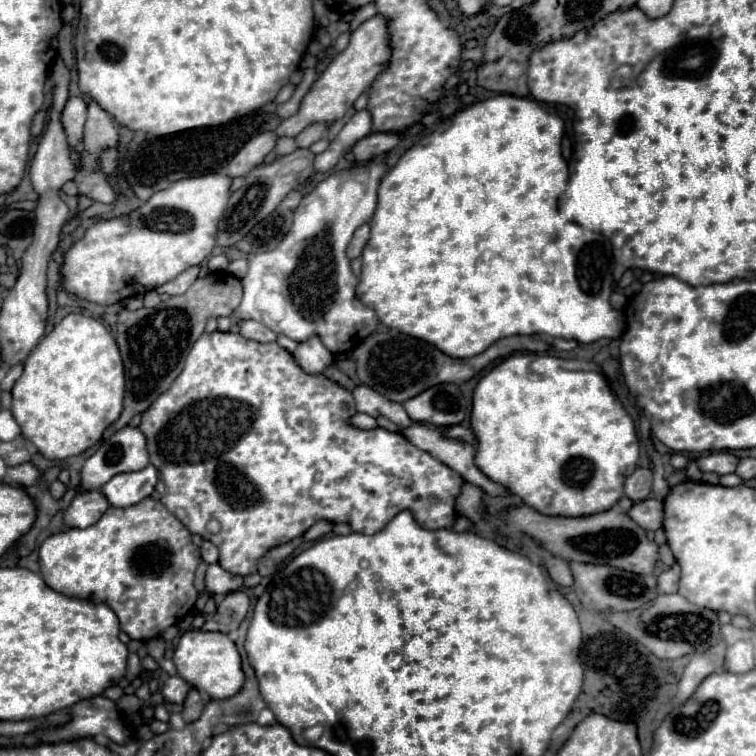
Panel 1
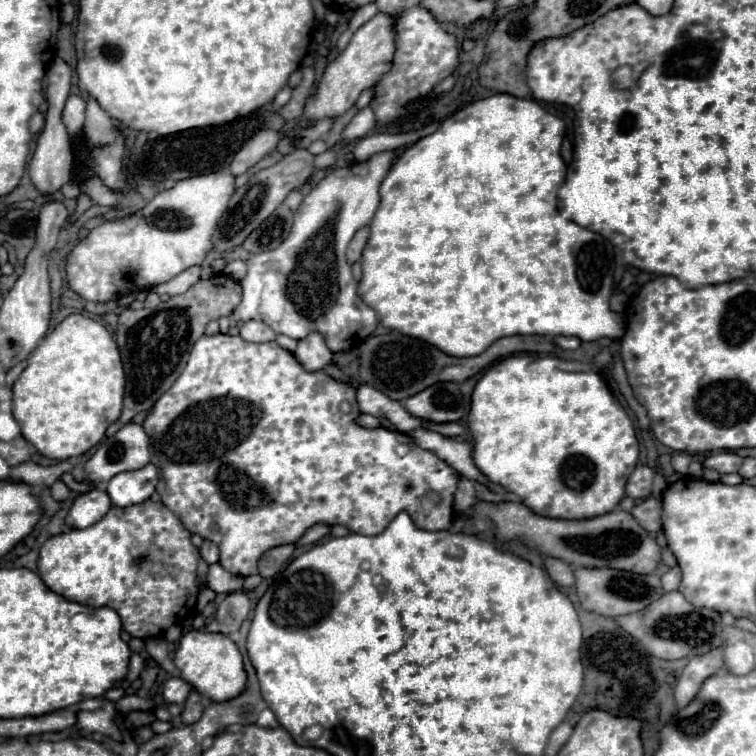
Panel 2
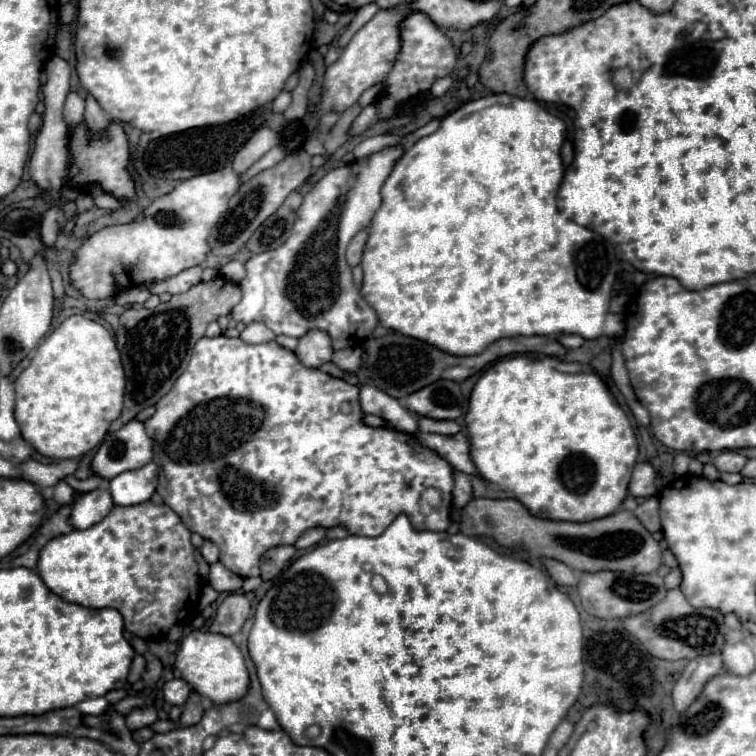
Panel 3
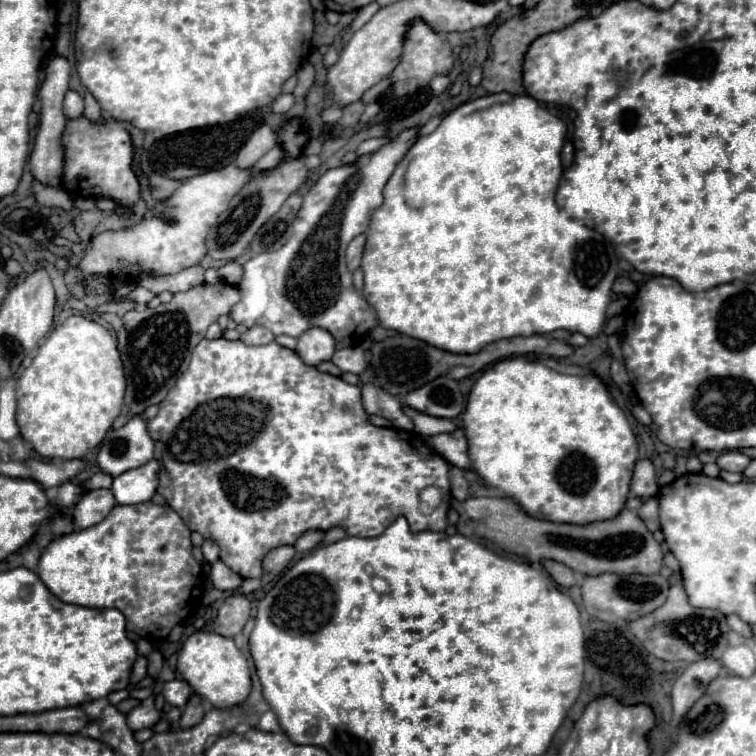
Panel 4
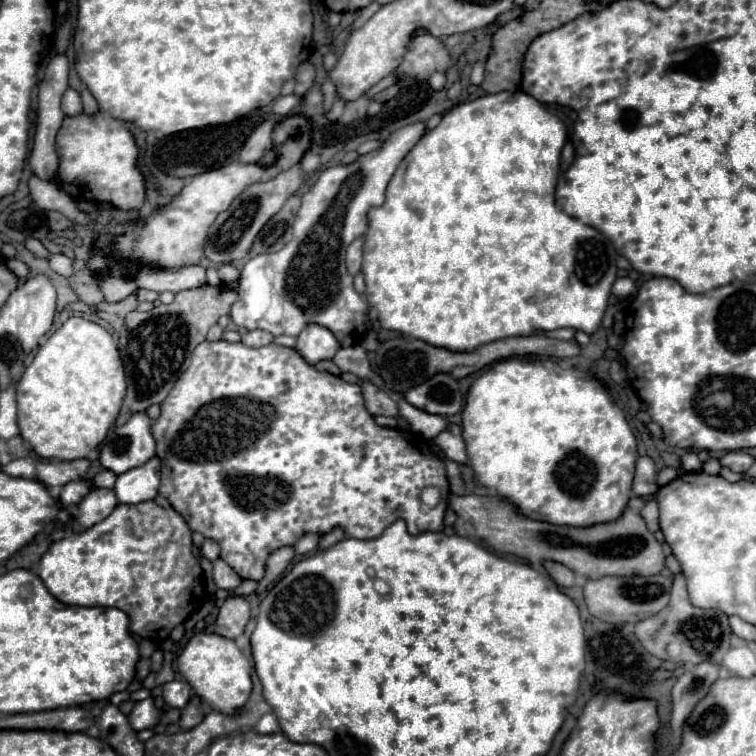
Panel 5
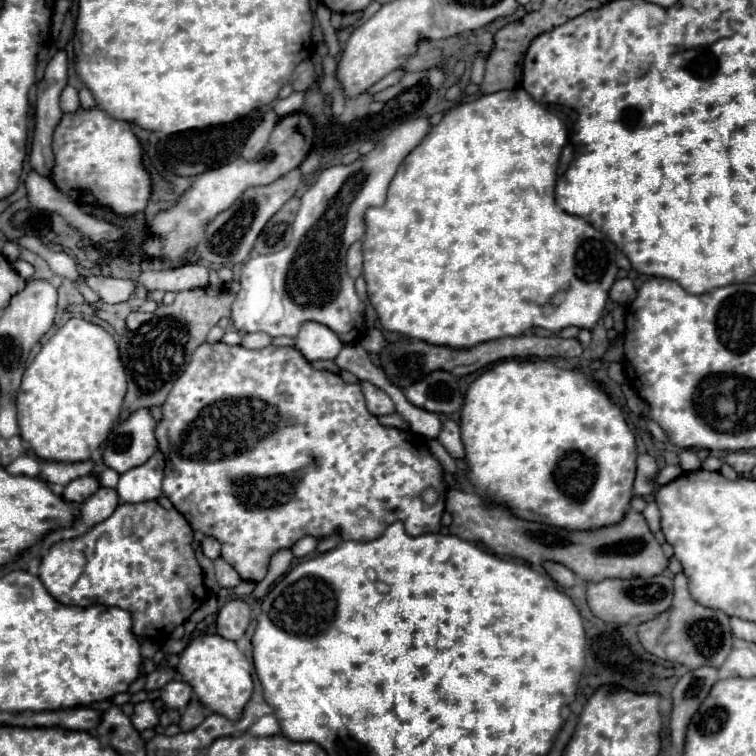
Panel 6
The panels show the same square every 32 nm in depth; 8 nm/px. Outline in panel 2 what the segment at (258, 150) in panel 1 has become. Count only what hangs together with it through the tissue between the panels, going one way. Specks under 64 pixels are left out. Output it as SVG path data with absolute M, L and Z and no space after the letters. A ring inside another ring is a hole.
M260 130L260 132L256 132L244 146L242 146L242 150L234 156L234 160L232 160L232 164L230 164L230 170L232 170L232 174L234 176L238 176L238 174L244 174L250 166L254 166L260 158L264 158L272 148L276 148L278 146L278 142L280 142L280 134L278 132L274 132L274 130Z

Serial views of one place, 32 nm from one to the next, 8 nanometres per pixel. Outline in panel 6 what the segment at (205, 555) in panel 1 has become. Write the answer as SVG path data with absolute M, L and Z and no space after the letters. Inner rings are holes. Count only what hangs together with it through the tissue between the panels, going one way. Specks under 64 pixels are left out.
M206 536L202 540L202 550L204 550L204 556L208 556L210 560L216 560L220 556L220 542L212 536Z

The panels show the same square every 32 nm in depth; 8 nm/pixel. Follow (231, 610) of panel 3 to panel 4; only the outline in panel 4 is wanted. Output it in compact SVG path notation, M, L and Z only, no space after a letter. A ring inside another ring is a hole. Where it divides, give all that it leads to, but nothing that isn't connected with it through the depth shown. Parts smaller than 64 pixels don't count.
M228 596L214 620L214 632L226 638L234 638L236 634L242 632L248 618L250 602L246 600L246 596Z

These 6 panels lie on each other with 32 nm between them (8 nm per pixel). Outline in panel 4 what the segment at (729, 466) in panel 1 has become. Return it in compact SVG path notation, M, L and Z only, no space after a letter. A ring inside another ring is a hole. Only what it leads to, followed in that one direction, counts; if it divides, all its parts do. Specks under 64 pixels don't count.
M724 452L718 456L716 464L724 470L730 470L730 472L744 472L746 466L752 462L752 458L748 458L746 454L742 452Z

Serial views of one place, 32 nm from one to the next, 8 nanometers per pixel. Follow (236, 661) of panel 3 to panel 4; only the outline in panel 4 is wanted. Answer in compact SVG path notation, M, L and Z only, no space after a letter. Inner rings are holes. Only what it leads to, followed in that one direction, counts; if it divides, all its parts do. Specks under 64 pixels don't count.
M194 632L182 646L178 654L176 670L182 678L194 688L194 692L206 700L214 708L228 710L232 706L242 704L250 694L250 668L244 654L236 648L232 638L224 638L214 632Z

